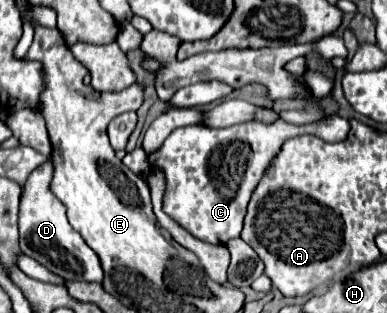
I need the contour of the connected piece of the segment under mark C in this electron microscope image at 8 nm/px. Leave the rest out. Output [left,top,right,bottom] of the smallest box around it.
[148,116,350,244]

